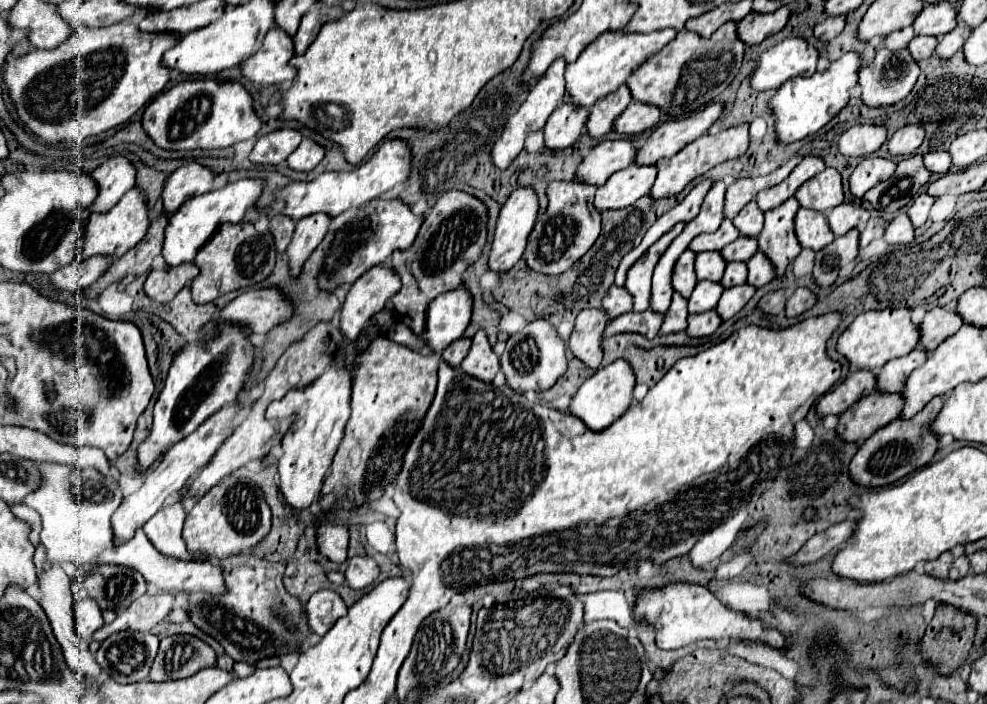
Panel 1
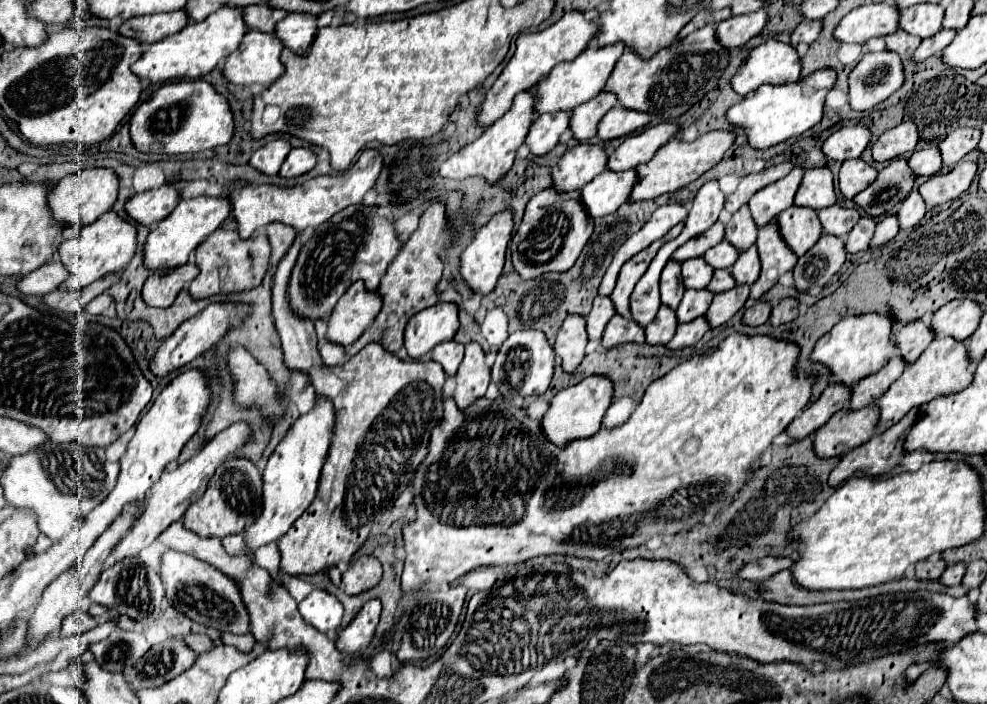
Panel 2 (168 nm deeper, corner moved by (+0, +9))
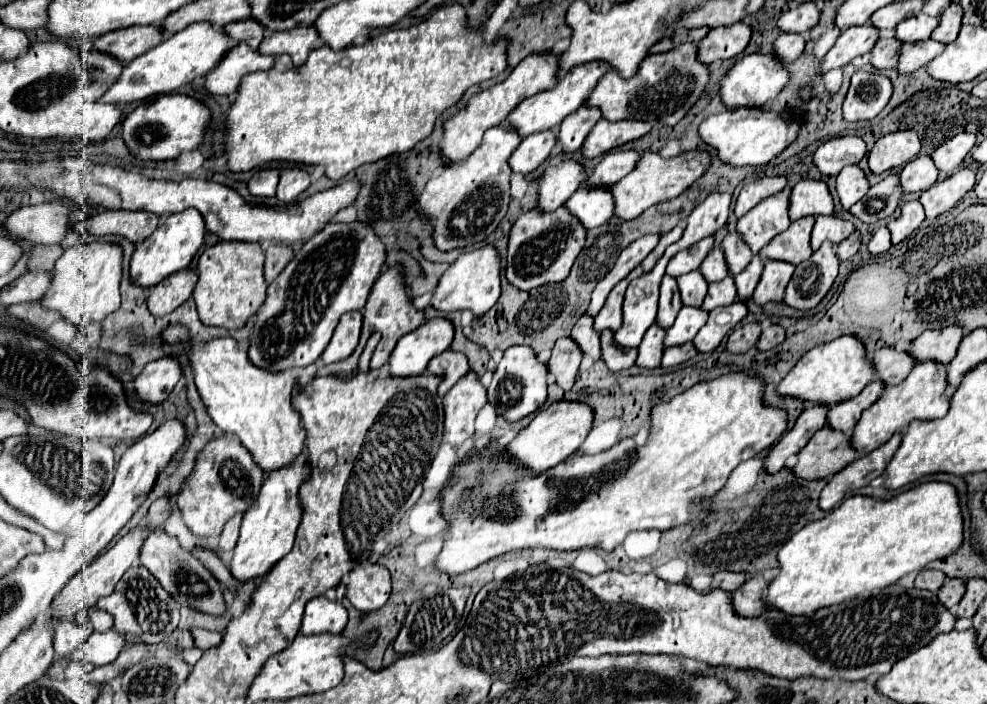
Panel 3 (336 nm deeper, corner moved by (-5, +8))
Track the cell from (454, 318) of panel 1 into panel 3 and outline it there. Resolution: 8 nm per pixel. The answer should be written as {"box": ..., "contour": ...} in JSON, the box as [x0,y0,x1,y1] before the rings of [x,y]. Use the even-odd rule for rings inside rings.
{"box":[389,318,455,376],"contour":[[[431,318],[417,330],[405,334],[389,360],[391,376],[419,376],[425,372],[429,360],[445,352],[453,342],[455,326],[447,318]]]}

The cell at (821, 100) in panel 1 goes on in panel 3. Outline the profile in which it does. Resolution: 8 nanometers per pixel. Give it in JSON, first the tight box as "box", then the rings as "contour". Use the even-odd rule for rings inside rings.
{"box":[699,106,801,166],"contour":[[[741,106],[741,108],[733,108],[721,114],[709,116],[699,126],[699,134],[703,142],[717,148],[719,158],[723,162],[729,162],[733,166],[747,166],[747,164],[761,166],[761,164],[767,164],[771,158],[779,156],[791,142],[795,142],[799,128],[801,128],[799,120],[795,120],[789,110],[775,112],[775,110],[757,108],[757,106],[753,108]]]}

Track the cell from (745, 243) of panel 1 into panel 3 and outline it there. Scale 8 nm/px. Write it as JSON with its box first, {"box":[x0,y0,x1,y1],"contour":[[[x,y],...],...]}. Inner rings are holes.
{"box":[699,248,729,282],"contour":[[[713,248],[709,252],[709,256],[703,260],[703,264],[699,266],[699,272],[705,276],[707,282],[719,282],[725,276],[729,276],[729,266],[727,266],[723,250],[721,248]]]}

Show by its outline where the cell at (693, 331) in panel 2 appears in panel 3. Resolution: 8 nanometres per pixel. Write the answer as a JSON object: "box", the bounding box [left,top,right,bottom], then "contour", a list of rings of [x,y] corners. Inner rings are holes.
{"box":[661,342,697,366],"contour":[[[685,342],[681,346],[671,346],[671,348],[665,350],[661,366],[677,366],[677,364],[683,364],[689,358],[693,358],[695,354],[697,354],[697,348],[695,348],[693,342]]]}

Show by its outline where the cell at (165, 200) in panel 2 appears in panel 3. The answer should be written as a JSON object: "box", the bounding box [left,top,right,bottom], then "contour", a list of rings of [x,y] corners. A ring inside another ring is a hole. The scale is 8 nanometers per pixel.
{"box":[87,210,161,244],"contour":[[[101,210],[87,220],[87,230],[95,236],[125,236],[139,244],[161,224],[161,216],[147,210]]]}

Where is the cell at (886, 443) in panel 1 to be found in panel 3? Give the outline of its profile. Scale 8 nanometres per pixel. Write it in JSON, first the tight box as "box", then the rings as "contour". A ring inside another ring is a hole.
{"box":[819,432,903,510],"contour":[[[899,432],[893,434],[887,444],[875,448],[873,452],[867,452],[865,456],[859,456],[857,460],[847,464],[843,470],[839,470],[827,482],[825,490],[821,492],[819,506],[823,510],[833,510],[845,498],[845,494],[851,494],[855,490],[859,490],[861,486],[867,486],[873,478],[881,476],[885,472],[887,464],[891,462],[893,454],[897,452],[901,438],[903,436]]]}

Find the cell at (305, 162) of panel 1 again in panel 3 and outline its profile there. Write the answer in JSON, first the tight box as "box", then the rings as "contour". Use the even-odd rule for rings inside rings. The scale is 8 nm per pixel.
{"box":[277,168,311,202],"contour":[[[285,168],[277,186],[277,198],[281,202],[293,202],[311,184],[311,174],[305,168]]]}

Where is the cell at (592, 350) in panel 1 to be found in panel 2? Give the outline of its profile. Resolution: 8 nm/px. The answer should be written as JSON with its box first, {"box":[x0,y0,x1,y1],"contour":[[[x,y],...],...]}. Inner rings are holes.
{"box":[554,315,588,373],"contour":[[[578,315],[566,317],[562,329],[556,335],[556,345],[554,345],[554,353],[562,359],[562,369],[566,373],[576,371],[576,367],[582,363],[586,343],[588,335],[586,335],[584,317]]]}

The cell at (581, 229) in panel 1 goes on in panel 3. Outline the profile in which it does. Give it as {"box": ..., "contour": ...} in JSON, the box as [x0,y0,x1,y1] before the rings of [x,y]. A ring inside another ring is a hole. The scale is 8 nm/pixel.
{"box":[507,208,587,290],"contour":[[[531,208],[513,224],[507,252],[507,280],[521,288],[531,290],[543,286],[547,282],[561,282],[569,276],[573,262],[585,246],[587,230],[583,224],[565,208],[557,208],[553,212]]]}

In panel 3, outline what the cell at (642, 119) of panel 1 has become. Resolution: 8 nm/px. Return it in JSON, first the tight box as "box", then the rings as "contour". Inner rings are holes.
{"box":[583,118,651,158],"contour":[[[601,118],[589,132],[589,136],[583,144],[583,154],[587,158],[595,158],[599,154],[609,152],[615,146],[623,146],[631,140],[645,136],[649,130],[651,130],[651,124],[641,122],[641,120],[609,122],[609,120]]]}

